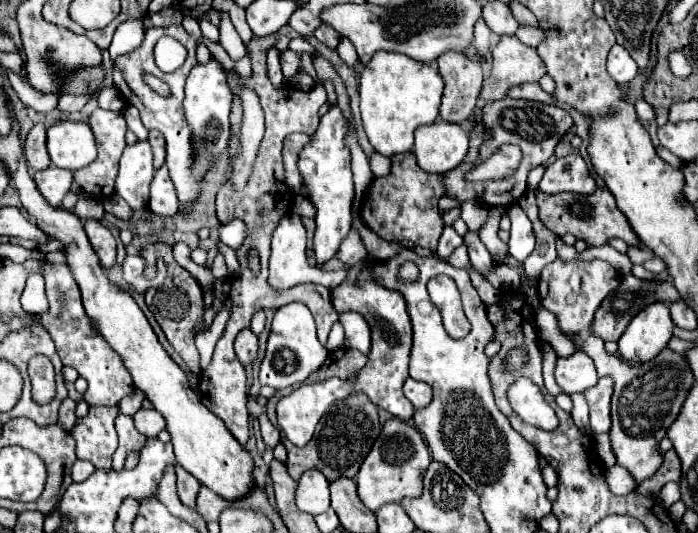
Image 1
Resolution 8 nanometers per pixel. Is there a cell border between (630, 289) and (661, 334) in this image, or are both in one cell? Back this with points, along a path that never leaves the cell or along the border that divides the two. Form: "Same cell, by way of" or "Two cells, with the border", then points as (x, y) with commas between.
Two cells, with the border (617, 341), (623, 335), (631, 320), (648, 303), (664, 301), (665, 304), (669, 305)

